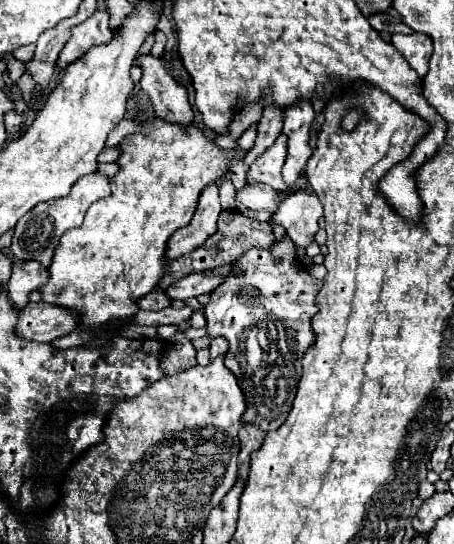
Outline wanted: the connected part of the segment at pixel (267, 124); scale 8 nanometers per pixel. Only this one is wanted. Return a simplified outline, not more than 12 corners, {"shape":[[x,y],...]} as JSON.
{"shape":[[274,104],[264,110],[256,146],[244,156],[250,166],[282,132],[284,114]]}

